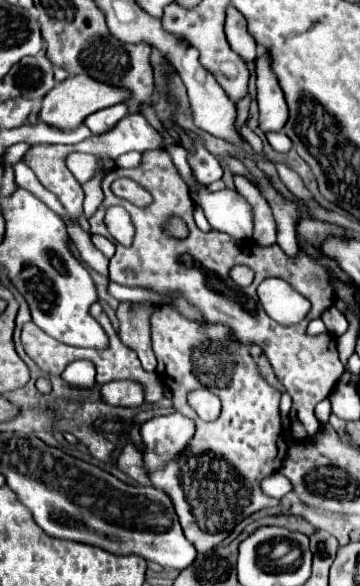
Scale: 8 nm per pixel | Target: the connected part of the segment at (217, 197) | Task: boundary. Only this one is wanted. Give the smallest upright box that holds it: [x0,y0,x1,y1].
[165,145,253,239]

